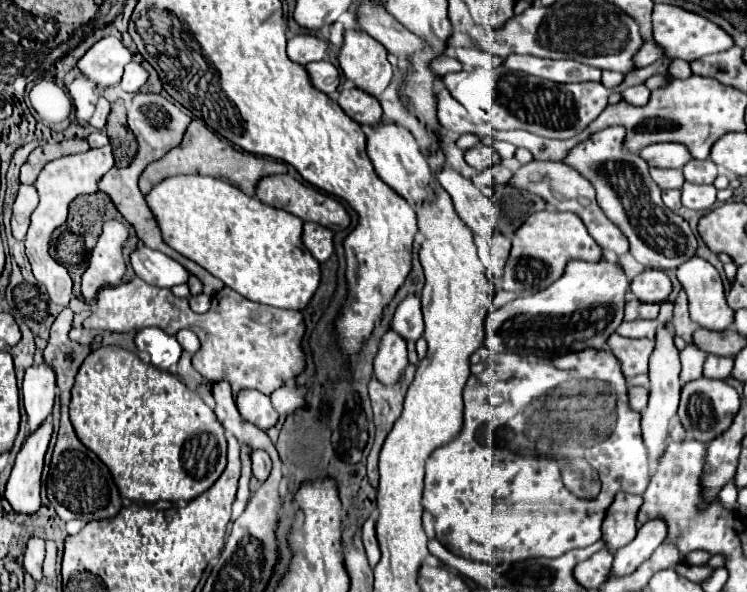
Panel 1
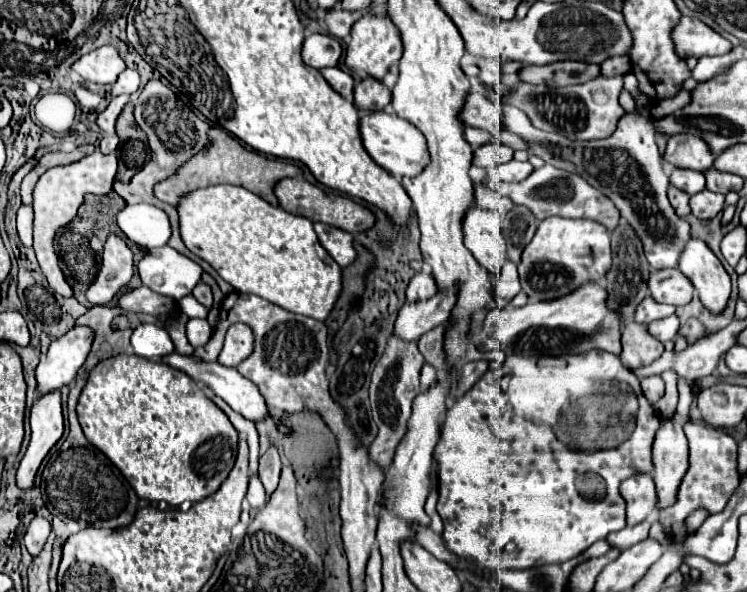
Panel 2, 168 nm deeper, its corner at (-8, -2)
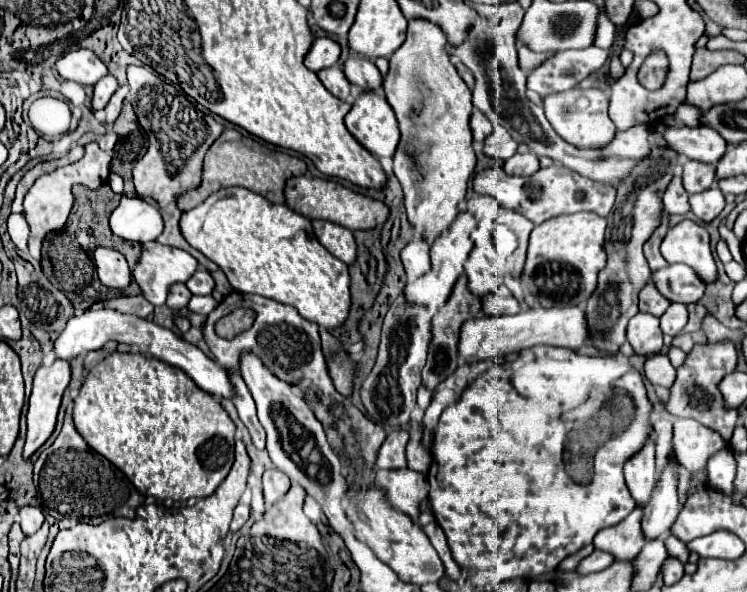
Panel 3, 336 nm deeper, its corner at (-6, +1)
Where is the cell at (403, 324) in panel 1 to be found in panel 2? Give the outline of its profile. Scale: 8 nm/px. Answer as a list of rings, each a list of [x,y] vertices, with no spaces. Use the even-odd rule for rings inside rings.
[[[425,270],[417,276],[413,276],[413,280],[409,282],[407,288],[407,302],[421,302],[421,300],[429,300],[437,294],[437,286],[435,280],[431,278],[431,274]]]

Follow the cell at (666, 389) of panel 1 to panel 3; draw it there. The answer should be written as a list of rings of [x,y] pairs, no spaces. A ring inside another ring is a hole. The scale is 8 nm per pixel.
[[[669,453],[669,463],[667,469],[661,473],[661,479],[649,499],[649,503],[643,507],[643,517],[641,517],[641,527],[645,541],[653,539],[663,539],[663,535],[669,533],[671,525],[675,523],[681,505],[677,499],[677,479],[675,479],[675,453]]]

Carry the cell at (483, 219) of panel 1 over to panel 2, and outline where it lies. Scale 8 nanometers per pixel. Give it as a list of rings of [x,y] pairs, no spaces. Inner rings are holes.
[[[473,202],[463,216],[463,236],[475,260],[497,278],[505,262],[503,218],[493,210],[477,208]]]

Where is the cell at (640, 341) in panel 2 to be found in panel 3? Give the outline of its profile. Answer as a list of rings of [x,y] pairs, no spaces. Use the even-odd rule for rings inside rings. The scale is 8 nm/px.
[[[637,313],[627,327],[627,341],[637,355],[655,355],[663,347],[663,333],[659,329],[659,317],[651,313]]]

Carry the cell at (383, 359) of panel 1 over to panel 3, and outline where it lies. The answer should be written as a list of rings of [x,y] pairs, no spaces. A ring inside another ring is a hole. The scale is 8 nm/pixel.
[[[461,209],[459,215],[455,217],[455,221],[451,223],[451,227],[433,241],[429,257],[431,257],[431,269],[421,275],[415,281],[409,281],[405,287],[405,297],[413,303],[425,303],[425,305],[443,305],[449,297],[449,291],[453,289],[453,283],[457,281],[459,273],[463,271],[463,263],[471,251],[471,233],[477,227],[477,219],[467,211]]]

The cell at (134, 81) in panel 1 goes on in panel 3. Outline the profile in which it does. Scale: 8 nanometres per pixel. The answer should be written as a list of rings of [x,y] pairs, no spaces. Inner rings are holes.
[[[113,75],[103,77],[103,79],[95,85],[95,89],[93,89],[93,99],[91,99],[93,111],[101,111],[101,109],[107,105],[107,101],[111,99],[111,95],[113,95],[115,89],[117,89],[117,79],[115,79]]]

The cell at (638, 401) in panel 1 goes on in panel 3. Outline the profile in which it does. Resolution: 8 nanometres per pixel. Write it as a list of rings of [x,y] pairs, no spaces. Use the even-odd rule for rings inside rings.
[[[657,353],[657,355],[651,355],[647,357],[645,361],[645,375],[647,379],[653,383],[653,385],[661,385],[661,387],[667,387],[669,389],[669,383],[673,383],[675,379],[675,367],[671,365],[669,357],[663,355],[663,353]]]

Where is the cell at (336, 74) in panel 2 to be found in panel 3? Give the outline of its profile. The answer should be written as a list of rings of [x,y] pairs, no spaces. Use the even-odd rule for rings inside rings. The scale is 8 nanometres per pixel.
[[[329,67],[329,69],[323,69],[317,73],[321,83],[327,87],[329,93],[333,93],[337,99],[345,101],[349,97],[349,89],[351,89],[351,83],[347,81],[347,77],[343,75],[341,69],[337,67]]]

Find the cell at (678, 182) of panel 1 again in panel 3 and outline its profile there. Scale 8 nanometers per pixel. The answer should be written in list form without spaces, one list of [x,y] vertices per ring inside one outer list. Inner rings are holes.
[[[685,161],[683,165],[683,187],[687,193],[701,193],[715,181],[715,165],[701,161]]]

